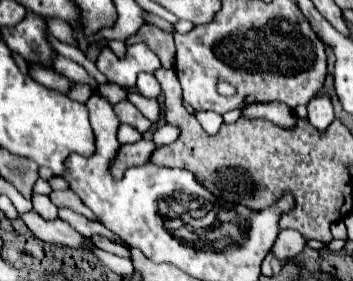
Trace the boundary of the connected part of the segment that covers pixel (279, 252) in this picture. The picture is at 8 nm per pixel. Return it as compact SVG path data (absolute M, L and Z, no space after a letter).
M281 230L277 236L277 242L273 246L273 252L279 260L291 260L295 258L299 252L303 252L303 248L307 246L307 240L295 232L295 230Z

